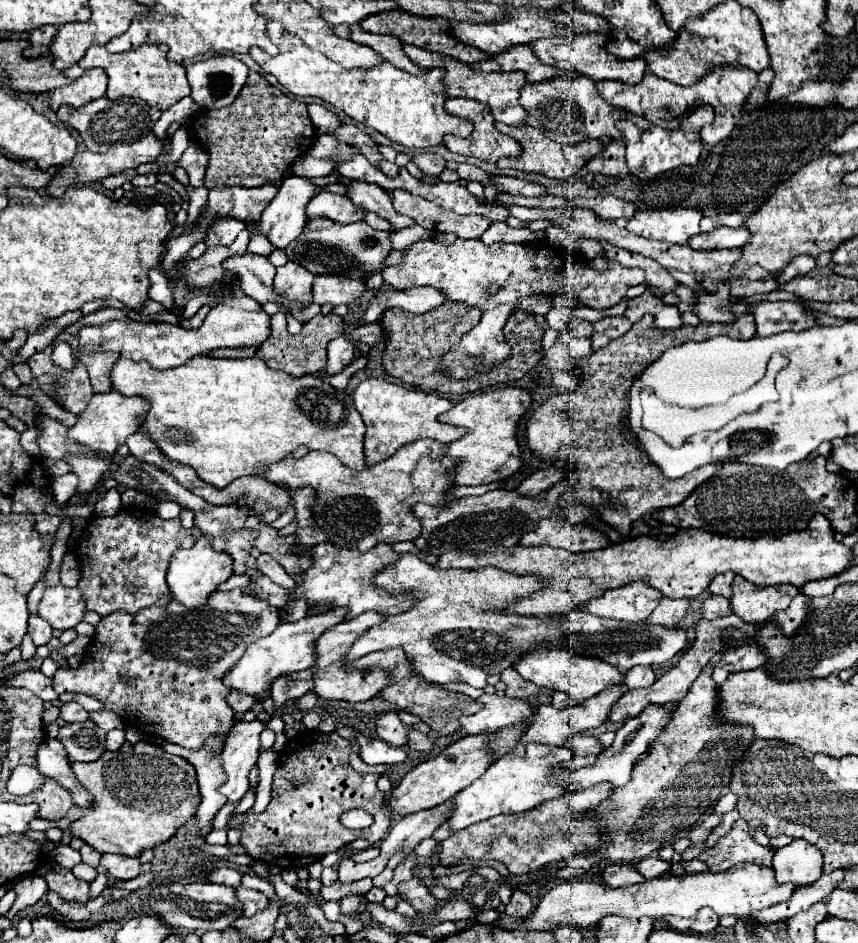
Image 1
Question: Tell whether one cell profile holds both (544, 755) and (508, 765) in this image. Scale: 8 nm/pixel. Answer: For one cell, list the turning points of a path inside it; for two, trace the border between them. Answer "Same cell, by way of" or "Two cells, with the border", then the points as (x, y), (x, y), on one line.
Same cell, by way of (528, 764)

